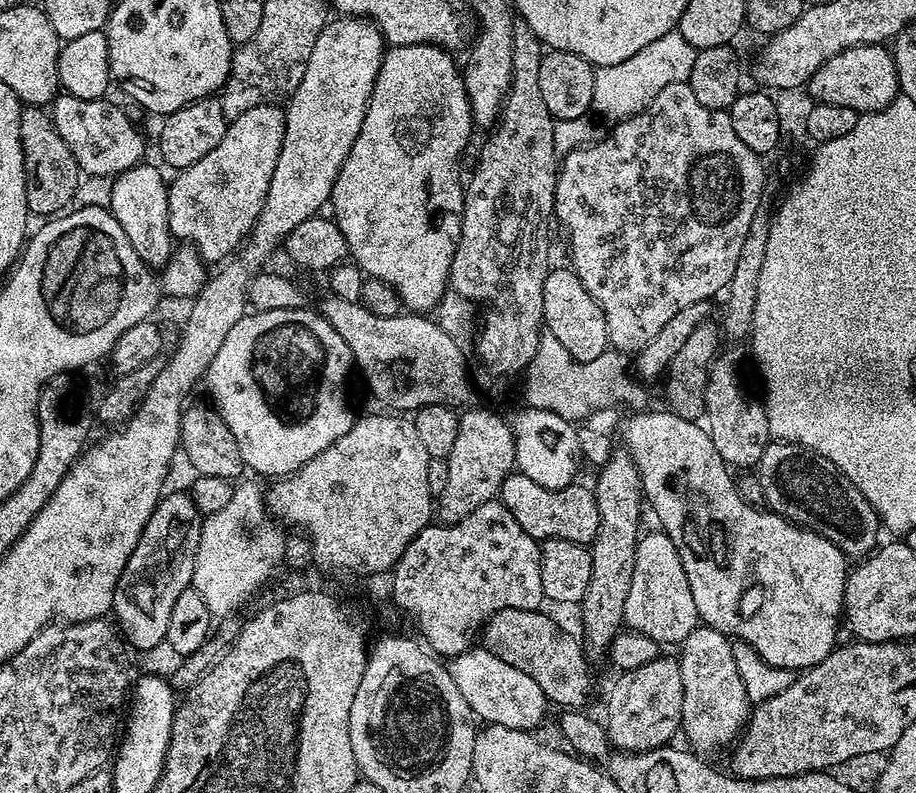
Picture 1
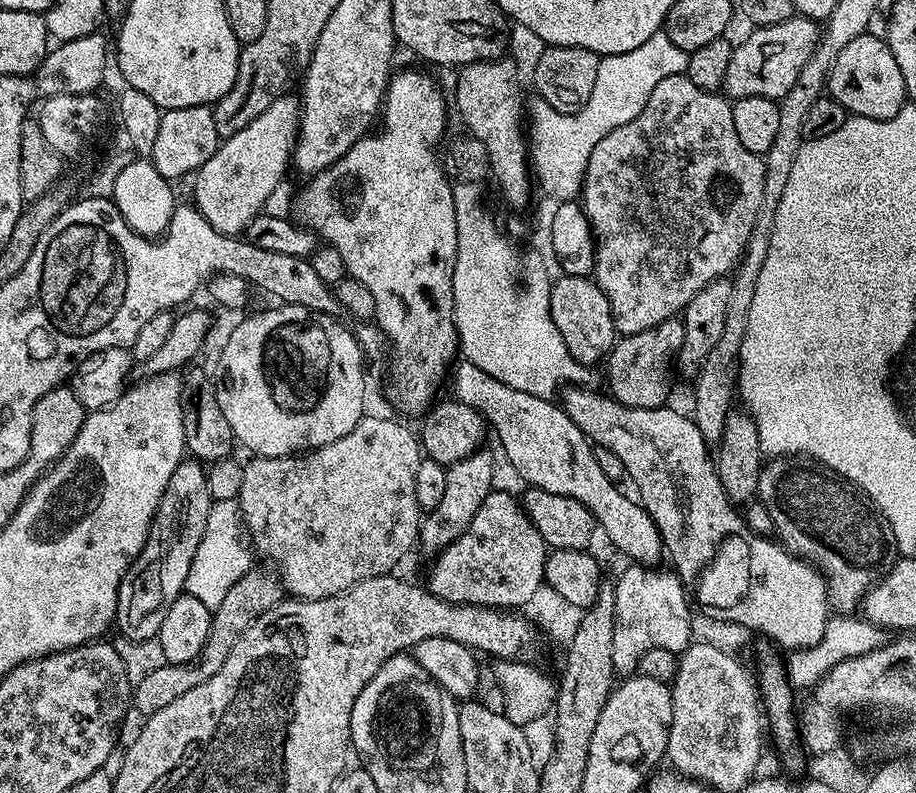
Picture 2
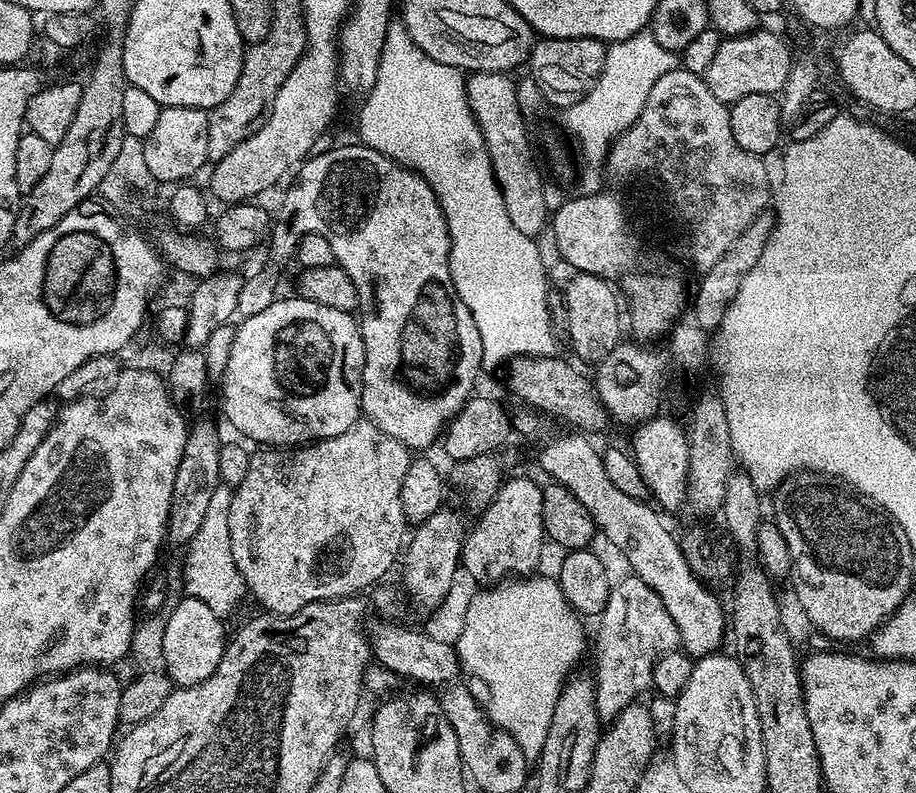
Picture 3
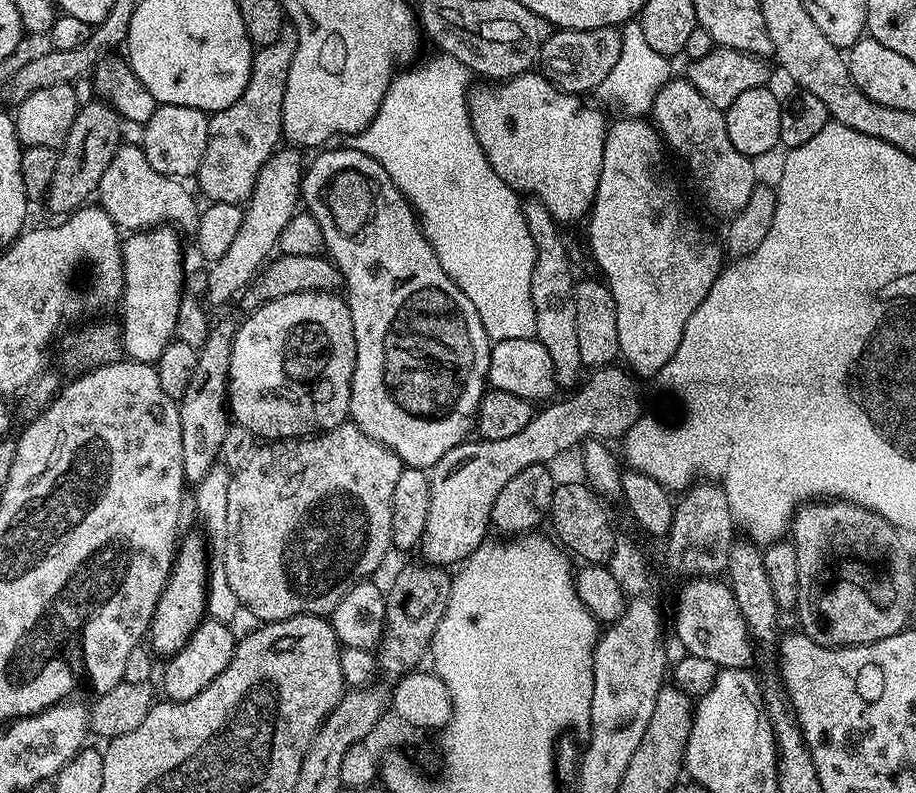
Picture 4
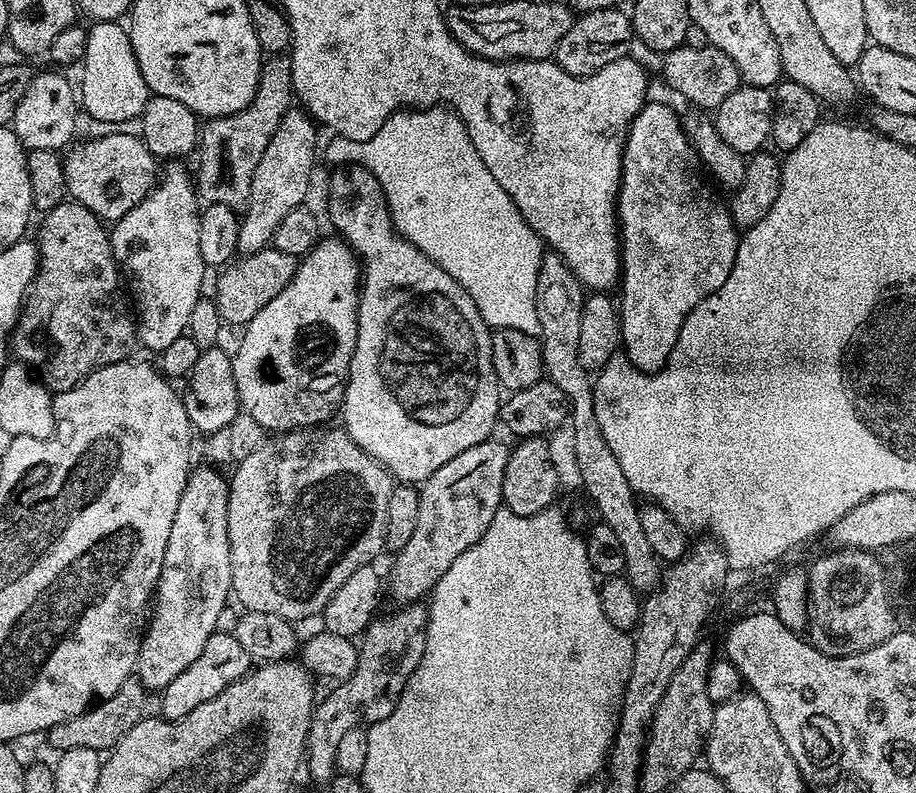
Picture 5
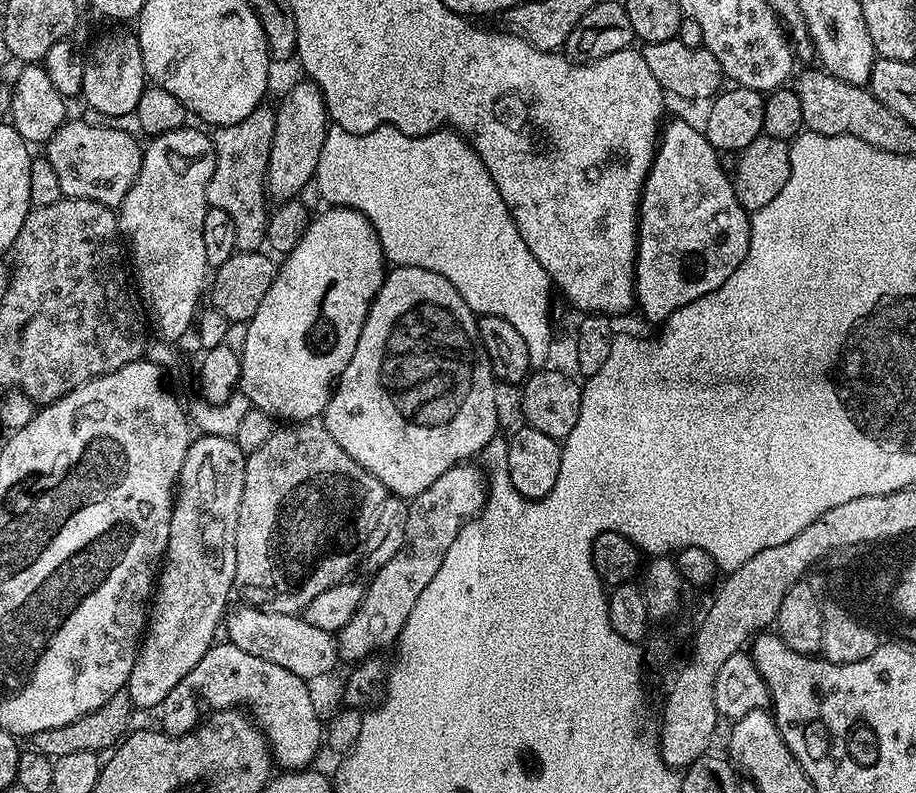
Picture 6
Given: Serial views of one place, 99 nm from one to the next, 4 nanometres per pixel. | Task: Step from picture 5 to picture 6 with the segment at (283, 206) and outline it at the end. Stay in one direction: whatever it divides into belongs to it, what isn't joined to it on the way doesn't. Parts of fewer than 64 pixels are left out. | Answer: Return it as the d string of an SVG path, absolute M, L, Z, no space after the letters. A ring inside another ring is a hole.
M300 78L300 81L285 94L280 100L280 105L275 105L276 121L274 122L274 138L270 146L270 158L268 159L268 178L266 192L273 201L283 202L299 197L304 187L313 183L316 167L318 166L318 154L322 154L322 142L326 142L326 134L330 127L328 119L328 107L322 98L322 90L313 80Z

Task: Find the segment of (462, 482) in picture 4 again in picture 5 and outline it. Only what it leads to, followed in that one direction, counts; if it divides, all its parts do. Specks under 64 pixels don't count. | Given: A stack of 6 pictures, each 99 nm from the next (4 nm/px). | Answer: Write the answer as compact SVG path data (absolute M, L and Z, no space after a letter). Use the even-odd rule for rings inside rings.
M489 438L478 446L470 446L470 450L462 450L462 454L450 458L446 466L438 466L438 470L419 485L418 522L414 525L414 535L395 553L392 577L386 580L387 591L388 588L392 591L397 605L423 601L442 574L450 570L454 558L470 550L470 546L486 534L486 526L494 522L494 514L502 507L502 478L506 474L509 451L509 445Z

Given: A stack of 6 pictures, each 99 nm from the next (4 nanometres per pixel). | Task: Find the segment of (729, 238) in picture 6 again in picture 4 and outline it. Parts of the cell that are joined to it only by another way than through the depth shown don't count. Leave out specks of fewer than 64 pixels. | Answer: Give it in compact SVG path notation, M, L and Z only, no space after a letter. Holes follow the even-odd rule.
M622 118L620 122L613 121L609 127L606 138L604 139L604 149L602 150L602 170L600 171L600 178L598 180L598 190L596 191L596 197L592 203L592 210L586 217L586 225L588 224L588 244L592 247L592 256L596 259L596 264L600 267L599 275L602 277L605 284L607 284L610 294L614 298L614 306L616 307L616 313L618 314L618 346L620 347L620 356L622 357L623 363L627 365L629 369L637 377L645 378L644 376L652 376L652 378L659 377L661 368L666 366L666 362L670 362L670 358L674 358L674 350L678 350L678 342L682 342L682 334L686 330L686 322L690 322L690 314L694 314L694 310L698 310L698 306L702 306L702 302L706 298L706 294L710 294L710 286L714 286L714 282L720 277L722 271L722 263L720 264L720 252L722 256L722 248L716 240L695 220L694 217L688 213L688 208L684 205L684 196L680 193L680 188L675 184L674 181L668 177L668 172L664 169L664 152L666 153L666 145L660 138L659 132L656 131L655 124L652 123L651 119L648 118Z

